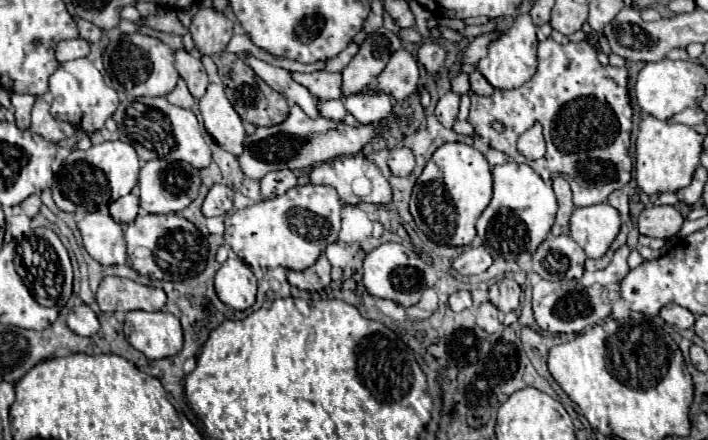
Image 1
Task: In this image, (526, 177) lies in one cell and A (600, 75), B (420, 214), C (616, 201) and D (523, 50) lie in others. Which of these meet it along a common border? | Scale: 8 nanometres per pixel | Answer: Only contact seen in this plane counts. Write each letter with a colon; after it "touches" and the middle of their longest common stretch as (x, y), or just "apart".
A: touches (524, 163)
B: touches (488, 203)
C: apart
D: apart

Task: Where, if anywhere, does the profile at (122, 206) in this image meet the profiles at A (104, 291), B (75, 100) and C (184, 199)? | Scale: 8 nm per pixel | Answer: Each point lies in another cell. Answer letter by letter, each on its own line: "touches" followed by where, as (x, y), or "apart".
A: apart
B: apart
C: touches (139, 199)

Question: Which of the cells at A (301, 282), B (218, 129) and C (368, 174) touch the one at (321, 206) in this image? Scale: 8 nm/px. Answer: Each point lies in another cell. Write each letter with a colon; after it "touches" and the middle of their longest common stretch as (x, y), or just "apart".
A: touches (308, 267)
B: apart
C: touches (330, 186)

